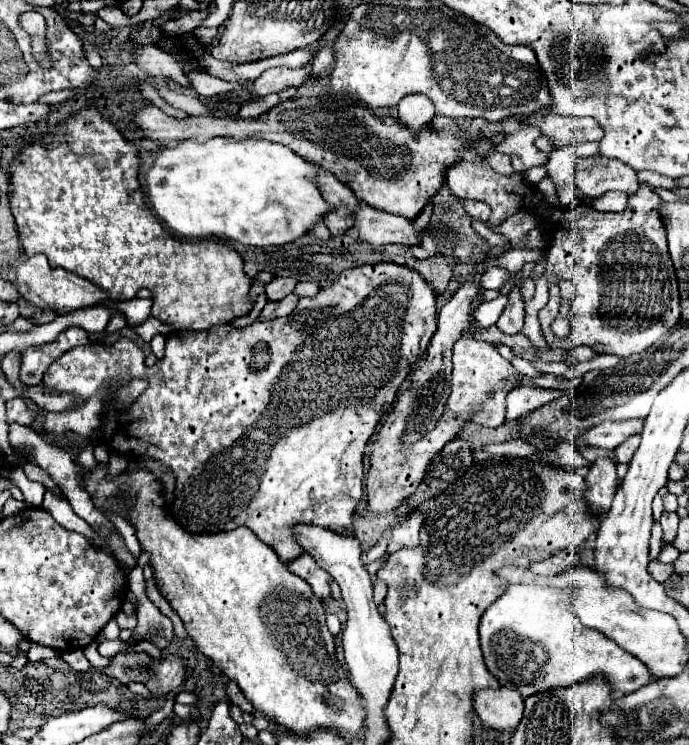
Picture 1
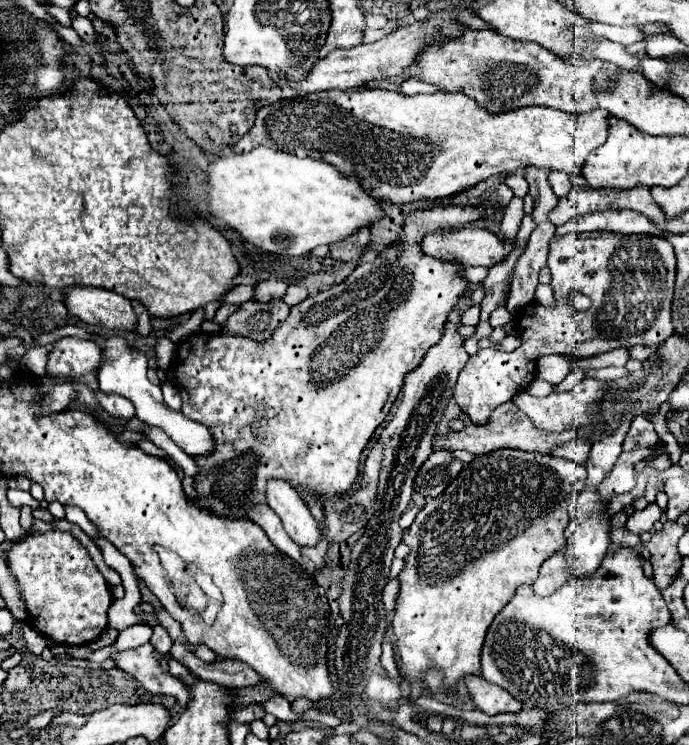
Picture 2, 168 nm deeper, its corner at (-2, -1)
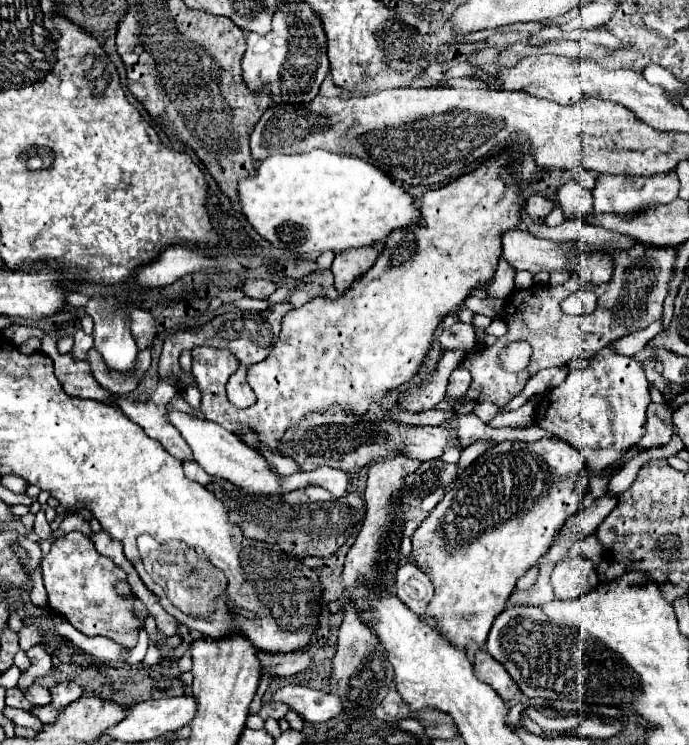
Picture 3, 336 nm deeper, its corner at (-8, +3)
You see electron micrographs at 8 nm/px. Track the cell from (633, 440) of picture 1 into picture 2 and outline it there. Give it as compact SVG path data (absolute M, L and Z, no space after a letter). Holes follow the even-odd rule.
M634 449L628 453L622 453L618 457L618 461L614 463L612 471L606 475L606 479L598 485L598 495L602 497L602 501L610 501L612 495L618 493L628 493L634 489L636 485L636 473L634 473L634 465L644 459L644 455L648 455L650 449Z

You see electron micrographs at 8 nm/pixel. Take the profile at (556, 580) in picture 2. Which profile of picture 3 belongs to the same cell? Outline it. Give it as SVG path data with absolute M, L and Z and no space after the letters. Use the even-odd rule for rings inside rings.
M542 563L538 565L538 579L536 583L526 591L514 591L508 599L508 605L544 605L554 599L554 589L550 587L550 575L552 575L554 563Z

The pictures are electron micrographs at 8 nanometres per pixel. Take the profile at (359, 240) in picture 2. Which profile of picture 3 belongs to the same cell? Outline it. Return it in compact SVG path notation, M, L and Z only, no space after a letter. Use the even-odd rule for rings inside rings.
M374 245L370 247L350 247L350 251L336 253L332 263L332 273L336 281L338 295L344 293L354 279L358 279L362 273L366 273L378 257L378 251Z

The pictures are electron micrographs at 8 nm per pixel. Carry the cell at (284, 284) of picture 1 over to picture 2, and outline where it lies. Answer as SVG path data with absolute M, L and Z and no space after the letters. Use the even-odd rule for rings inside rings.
M268 279L268 281L260 281L256 287L254 287L254 301L258 303L268 303L272 299L280 299L284 293L286 293L286 283L282 281L276 281L276 279Z

